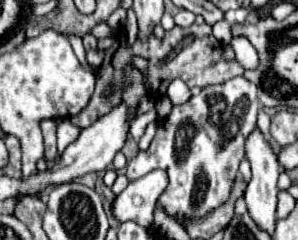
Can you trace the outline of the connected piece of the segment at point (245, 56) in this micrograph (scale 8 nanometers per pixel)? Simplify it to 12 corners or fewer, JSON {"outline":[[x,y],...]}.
{"outline":[[242,35],[232,37],[230,47],[244,69],[258,65],[256,49]]}

